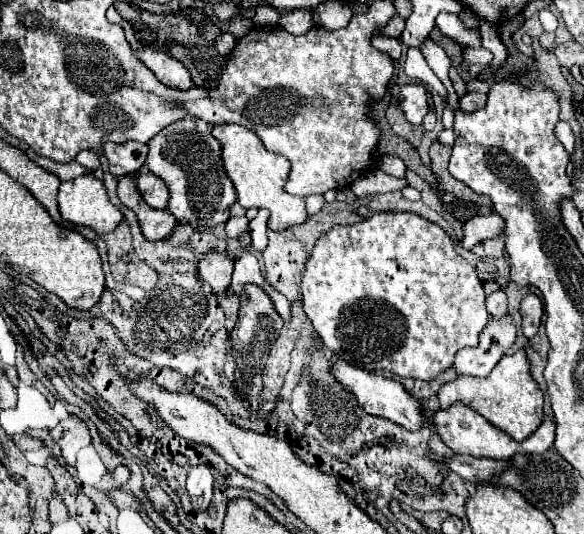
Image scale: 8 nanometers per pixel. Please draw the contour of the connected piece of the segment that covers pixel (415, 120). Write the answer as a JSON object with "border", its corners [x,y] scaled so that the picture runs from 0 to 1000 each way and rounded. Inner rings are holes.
{"border":[[[693,157],[683,165],[683,202],[704,236],[717,236],[735,206],[731,172],[724,157]]]}

